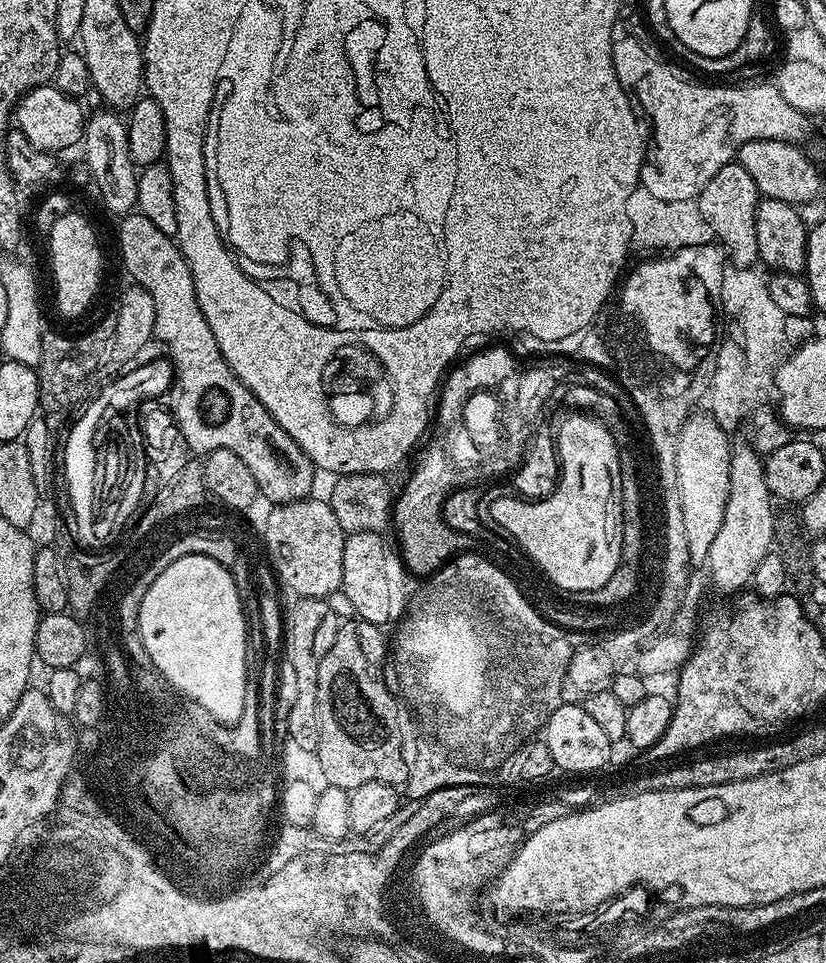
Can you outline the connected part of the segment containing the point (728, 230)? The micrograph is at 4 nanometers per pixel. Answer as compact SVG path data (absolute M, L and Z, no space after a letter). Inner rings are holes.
M738 162L722 166L710 182L701 190L698 197L702 218L710 226L710 230L720 241L721 249L727 259L737 268L750 268L758 260L758 234L756 233L756 205L758 193L754 186L754 178L742 170Z

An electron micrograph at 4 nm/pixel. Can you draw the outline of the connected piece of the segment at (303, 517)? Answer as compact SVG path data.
M305 498L289 504L277 504L262 528L262 538L272 550L278 568L275 575L297 597L326 598L331 592L343 589L342 550L346 533L338 526L334 510L327 499Z

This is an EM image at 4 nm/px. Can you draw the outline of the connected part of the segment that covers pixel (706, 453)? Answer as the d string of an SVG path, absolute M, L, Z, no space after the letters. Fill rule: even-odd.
M702 419L693 420L677 437L676 449L680 451L678 471L682 500L684 500L684 525L689 561L703 565L708 558L710 545L718 534L728 501L731 452L726 449L724 437L716 427Z

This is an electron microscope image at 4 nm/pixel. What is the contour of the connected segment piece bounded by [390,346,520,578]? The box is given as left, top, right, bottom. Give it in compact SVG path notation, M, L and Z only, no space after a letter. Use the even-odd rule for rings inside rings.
M504 346L497 347L488 348L485 352L470 357L465 364L457 363L447 373L438 392L438 407L434 412L434 427L427 437L428 445L426 440L419 449L420 457L416 460L416 469L413 470L412 477L405 482L401 492L399 489L395 497L390 524L393 529L396 527L395 543L398 545L400 559L404 561L405 569L413 577L433 576L448 563L444 557L444 528L448 524L444 520L444 503L447 502L448 495L457 490L467 489L475 480L484 480L487 476L496 478L501 469L508 468L520 455L520 436L516 436L520 428L503 422L504 412L500 398L500 394L504 392L504 372L508 372L508 360L513 354Z

